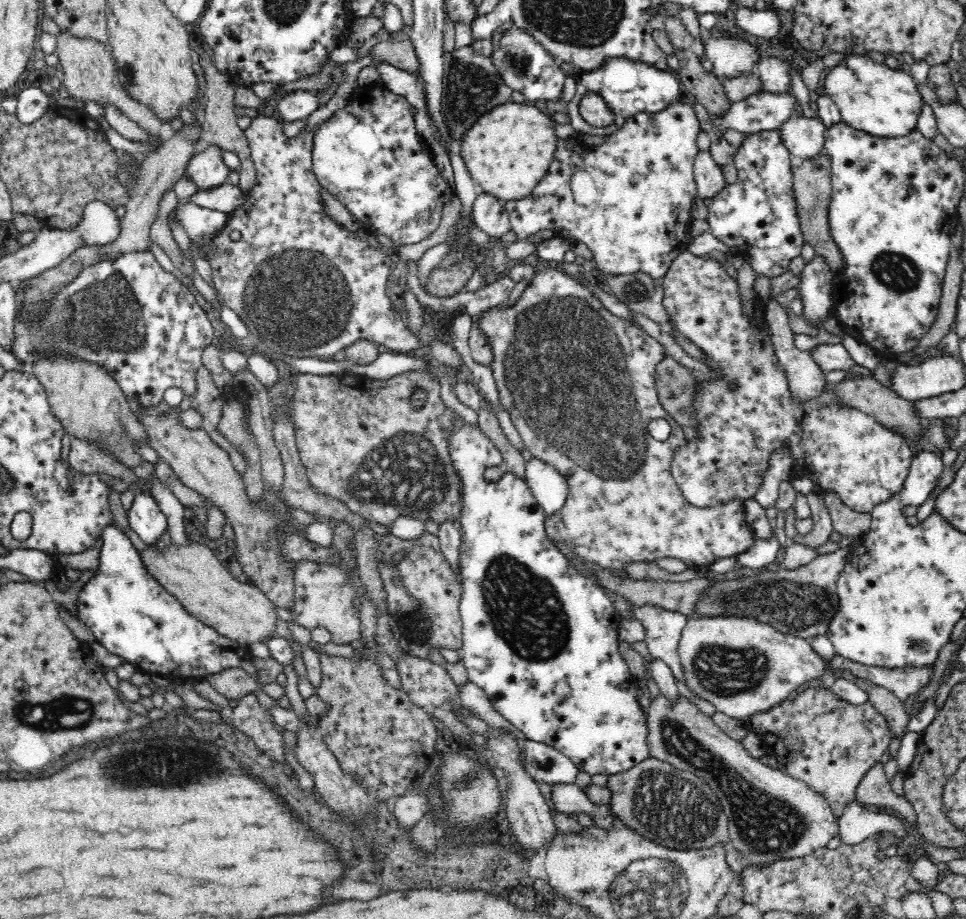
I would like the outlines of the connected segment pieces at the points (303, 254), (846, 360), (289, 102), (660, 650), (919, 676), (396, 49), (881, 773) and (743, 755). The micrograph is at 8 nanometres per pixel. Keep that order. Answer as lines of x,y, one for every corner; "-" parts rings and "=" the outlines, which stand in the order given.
258,115
252,119
251,124
245,130
245,135
249,140
249,149
251,150
251,160
255,164
256,178
254,186
245,193
243,203
232,212
227,213
226,224
214,234
212,244
206,250
206,261
210,265
212,273
213,288
221,295
223,304
230,310
233,310
245,323
249,330
249,336
255,339
263,349
268,349
276,355
285,355
292,357
329,357
340,350
345,350
360,340
366,340
380,346
387,352
405,353
409,350
420,351
420,340
418,336
412,335
405,323
396,313
396,307
388,298
386,290
390,284
391,277
391,258
389,252
384,253
380,248
373,248
357,236
357,233
346,231
342,225
338,225
326,211
324,211
324,200
322,199
322,185
318,182
314,174
312,164
312,150
314,146
314,134
316,127
311,130
304,129
296,136
287,136
284,133
282,123
279,123
274,117
=
841,343
819,344
808,353
818,368
821,368
824,376
833,370
844,370
847,374
858,371
857,365
=
295,90
277,100
277,108
283,120
292,121
306,118
320,108
318,91
=
635,606
634,615
645,630
644,642
650,656
667,664
673,676
682,679
677,648
678,643
690,617
676,611
669,611
662,606
=
839,655
835,656
833,660
833,670
850,669
855,676
871,680
874,685
887,688
901,701
916,695
920,688
924,688
932,682
934,666
936,666
935,663
919,667
910,665
902,668
885,669
853,663
=
404,29
396,38
392,38
390,42
378,41
370,48
370,55
374,61
374,66
392,65
396,68
407,71
414,71
419,74
418,57
409,39
409,33
=
882,761
874,763
874,766
860,780
856,792
856,801
860,804
877,804
895,812
906,823
915,825
916,813
912,805
903,798
892,792
885,764
=
660,691
651,698
647,711
647,733
649,757
662,760
676,770
684,770
698,776
712,788
716,797
722,800
723,811
727,816
729,847
739,852
743,867
766,868
776,860
808,856
818,848
826,847
829,840
839,834
838,822
834,820
824,796
812,791
812,788
808,788
801,780
786,776
779,768
770,768
761,764
758,759
750,757
739,741
728,737
710,716
706,716
698,705
686,696
678,693
677,698
672,700

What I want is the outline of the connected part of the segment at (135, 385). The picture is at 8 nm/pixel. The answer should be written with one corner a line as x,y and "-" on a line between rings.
152,252
131,253
122,256
116,263
108,261
82,270
80,277
63,289
56,298
47,316
38,323
26,323
17,318
16,340
12,354
28,369
34,353
72,353
90,362
100,363
124,391
127,400
138,408
158,407
164,392
172,386
182,388
187,394
197,390
196,371
202,366
202,353
214,342
214,328
186,283
176,274
161,268

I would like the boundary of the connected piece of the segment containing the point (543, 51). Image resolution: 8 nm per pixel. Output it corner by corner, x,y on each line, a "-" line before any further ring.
512,25
500,32
498,46
491,54
492,63
508,88
520,92
530,101
557,100
567,76
561,70
560,62
532,34

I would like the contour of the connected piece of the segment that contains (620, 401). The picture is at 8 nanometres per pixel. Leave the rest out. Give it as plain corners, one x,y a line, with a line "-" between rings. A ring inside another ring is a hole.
551,268
545,270
536,269
536,273
534,280
530,285
528,284
528,288
526,288
524,295
515,307
501,309
500,306
496,306
482,312
484,316
480,320
480,327
485,330
485,334
489,337
494,348
494,360
492,360
489,366
495,376
495,383
499,391
499,400
509,411
512,422
518,433
520,433
523,444
530,449
532,456
536,456
536,458
551,464
561,475
564,475
568,487
570,487
570,496
568,496
566,504
557,513
548,515
545,518
545,531
552,544
568,548
583,563
587,562
591,566
597,566
599,570
607,570
611,576
621,576
625,572
626,564
632,564
632,562
656,563
656,560
660,560
660,558
675,558
676,560
681,560
687,568
694,569
699,566
710,566
718,559
723,559
727,556
737,556
746,552
757,538
752,527
750,527
750,523
746,520
745,500
740,497
732,497
727,501
720,501
707,507
697,507
689,503
684,498
684,495
682,495
676,479
672,476
671,464
676,450
689,442
684,435
684,427
678,421
674,420
672,415
668,414
668,411
664,409
662,404
656,402
657,396
654,396
654,408
658,410
658,416
667,420
672,430
668,440
658,442
658,440
655,440
649,434
649,430
646,430
646,422
642,422
642,416
640,416
640,412
636,408
638,400
636,400
634,394
638,394
638,392
634,392
634,388
636,388
634,382
636,382
636,378
642,378
644,380
644,384
642,384
644,386
644,394
646,396
648,394
657,394
657,389
655,388
655,368
664,358
669,357
666,348
658,340
654,340
652,336
649,336
636,323
612,314
594,297
592,291
586,289
579,280
-
628,360
636,360
636,370
628,368
628,364
630,364

